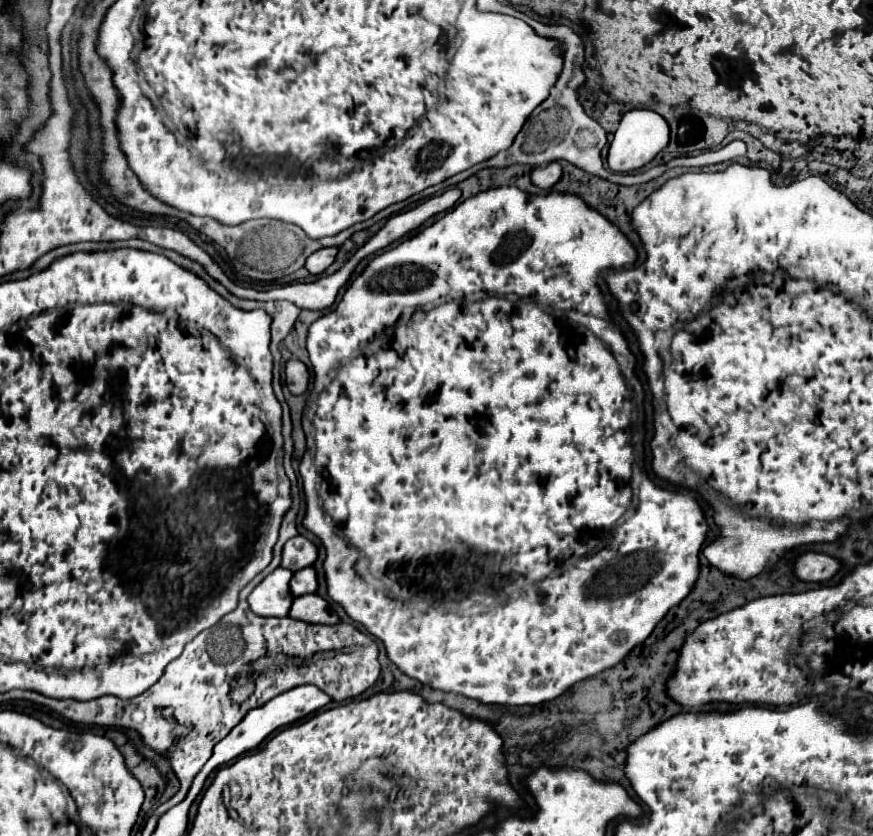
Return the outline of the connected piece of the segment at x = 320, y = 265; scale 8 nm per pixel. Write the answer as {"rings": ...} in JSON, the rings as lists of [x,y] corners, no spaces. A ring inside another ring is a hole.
{"rings":[[[325,247],[325,249],[319,249],[315,251],[311,257],[307,257],[305,261],[305,269],[313,275],[319,275],[323,273],[333,261],[335,261],[335,255],[337,255],[337,247]]]}

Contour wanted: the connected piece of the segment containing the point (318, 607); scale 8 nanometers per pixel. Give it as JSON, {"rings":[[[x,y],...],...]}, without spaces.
{"rings":[[[301,595],[293,599],[293,605],[289,609],[289,617],[305,621],[305,623],[321,623],[331,625],[339,623],[339,617],[335,611],[329,609],[327,601],[319,595]]]}

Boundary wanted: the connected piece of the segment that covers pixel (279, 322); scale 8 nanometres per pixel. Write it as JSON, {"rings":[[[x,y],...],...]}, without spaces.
{"rings":[[[229,291],[221,293],[221,297],[229,299],[231,305],[235,305],[237,309],[263,309],[271,315],[271,355],[273,355],[273,389],[281,391],[281,355],[279,355],[279,343],[289,335],[289,331],[293,329],[293,323],[299,315],[299,307],[295,307],[289,301],[269,301],[269,303],[257,303],[257,301],[245,301],[245,299],[237,299],[233,297]]]}

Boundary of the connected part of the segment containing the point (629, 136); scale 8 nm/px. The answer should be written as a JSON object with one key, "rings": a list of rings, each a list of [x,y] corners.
{"rings":[[[651,109],[627,111],[623,115],[623,119],[619,121],[615,139],[609,147],[609,157],[607,157],[609,169],[615,173],[637,171],[641,167],[645,167],[647,163],[651,163],[655,159],[655,155],[667,147],[667,143],[669,143],[669,125],[659,113],[655,113]]]}

